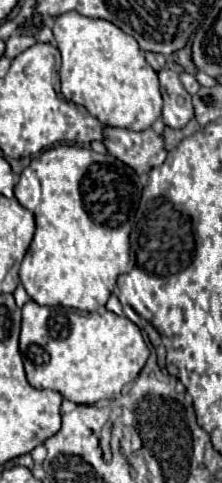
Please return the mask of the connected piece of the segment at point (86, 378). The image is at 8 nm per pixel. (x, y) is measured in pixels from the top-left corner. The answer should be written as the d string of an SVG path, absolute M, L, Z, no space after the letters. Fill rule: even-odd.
M29 300L23 306L19 350L23 356L27 380L33 388L55 390L63 398L77 404L95 404L103 398L113 398L113 394L121 392L121 388L127 382L139 376L141 368L149 358L149 348L143 340L141 330L127 316L117 316L109 310L81 312L81 310L69 310L63 306L49 308L49 306L39 306L33 300Z

